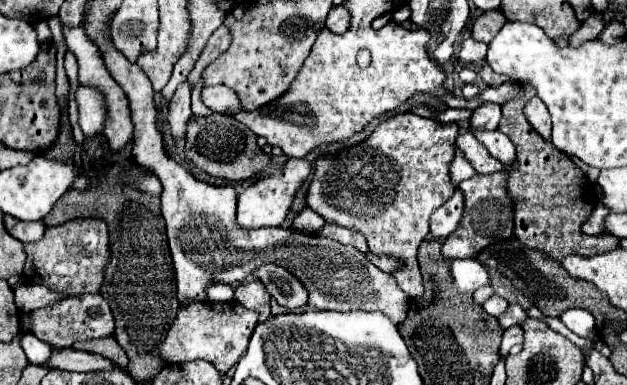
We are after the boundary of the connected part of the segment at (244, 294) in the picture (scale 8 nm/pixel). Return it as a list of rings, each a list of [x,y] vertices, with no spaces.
[[[249,281],[235,287],[235,301],[239,301],[247,309],[257,311],[261,319],[267,319],[271,315],[271,295],[261,281]]]

